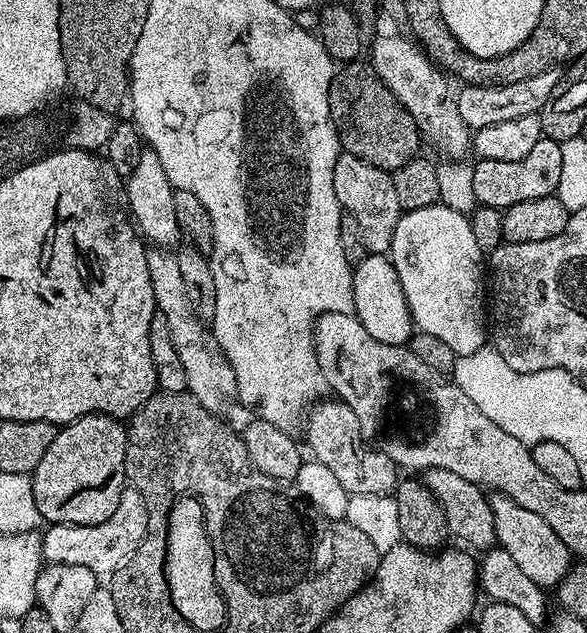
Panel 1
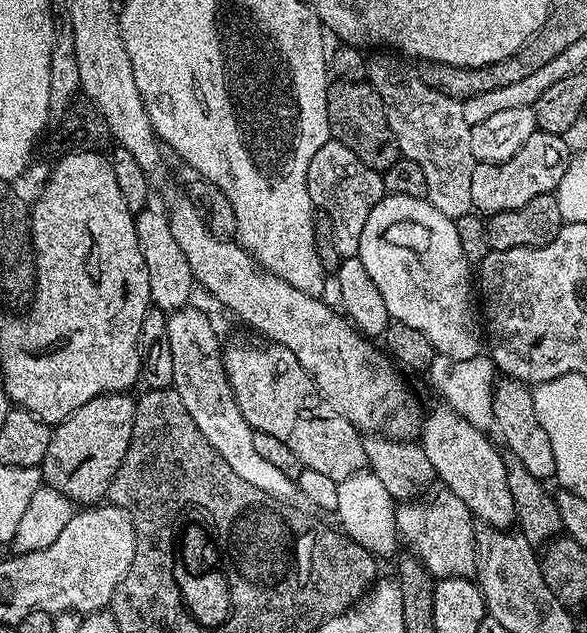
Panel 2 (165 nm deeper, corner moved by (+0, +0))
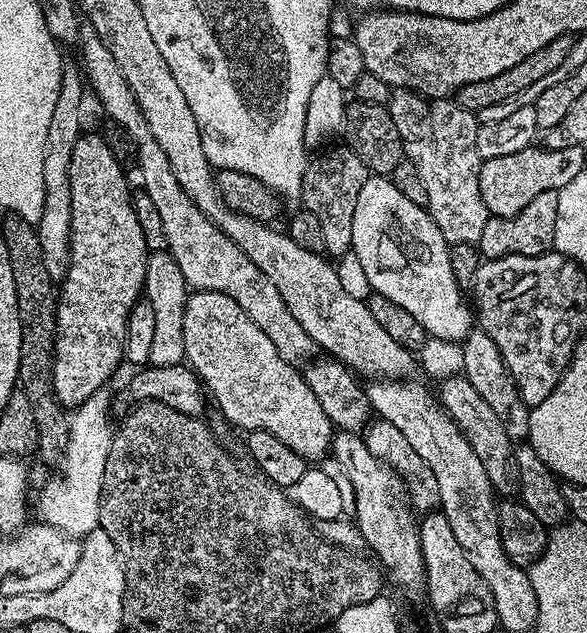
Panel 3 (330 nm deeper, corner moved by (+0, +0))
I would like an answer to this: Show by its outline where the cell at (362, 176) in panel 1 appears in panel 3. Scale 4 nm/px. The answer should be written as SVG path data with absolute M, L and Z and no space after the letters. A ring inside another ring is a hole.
M347 146L336 148L333 152L324 152L317 160L316 157L309 159L306 170L302 174L299 203L306 210L310 210L310 214L318 217L326 242L324 252L329 257L339 258L352 250L354 206L358 202L358 193L367 182L369 175L362 158L358 158L358 154L354 154Z

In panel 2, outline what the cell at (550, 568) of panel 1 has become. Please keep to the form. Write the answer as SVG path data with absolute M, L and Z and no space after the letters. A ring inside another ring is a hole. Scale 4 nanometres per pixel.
M441 406L425 415L418 443L424 448L426 457L430 458L435 479L458 494L481 525L508 530L516 524L514 498L510 495L510 486L506 486L504 456L499 447L496 449L488 441L488 435L485 429L470 426L470 422L452 408Z

